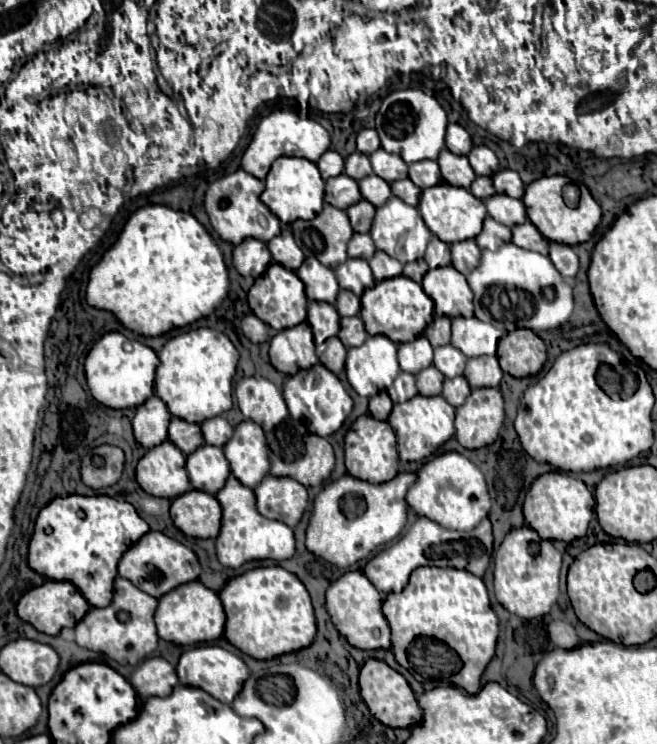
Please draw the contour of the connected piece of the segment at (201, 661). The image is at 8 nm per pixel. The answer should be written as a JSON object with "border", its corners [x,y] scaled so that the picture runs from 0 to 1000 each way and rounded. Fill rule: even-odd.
{"border":[[[300,868],[300,871],[291,871],[275,879],[272,892],[269,892],[269,909],[272,909],[275,919],[306,925],[306,927],[318,930],[324,938],[330,938],[333,944],[352,946],[355,938],[370,925],[370,917],[379,911],[379,901],[364,882],[346,876],[333,868]]]}

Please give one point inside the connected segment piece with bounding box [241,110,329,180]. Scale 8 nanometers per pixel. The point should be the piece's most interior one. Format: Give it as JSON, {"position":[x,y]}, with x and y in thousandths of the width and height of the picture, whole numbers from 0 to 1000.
{"position":[429,179]}

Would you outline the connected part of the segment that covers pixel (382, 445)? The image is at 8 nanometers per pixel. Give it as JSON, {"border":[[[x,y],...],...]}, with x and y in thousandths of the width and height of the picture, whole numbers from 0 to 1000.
{"border":[[[562,556],[546,559],[525,586],[525,626],[534,640],[565,651],[580,651],[601,642],[607,626],[607,610],[604,610],[604,589],[595,573],[589,567],[565,562]]]}

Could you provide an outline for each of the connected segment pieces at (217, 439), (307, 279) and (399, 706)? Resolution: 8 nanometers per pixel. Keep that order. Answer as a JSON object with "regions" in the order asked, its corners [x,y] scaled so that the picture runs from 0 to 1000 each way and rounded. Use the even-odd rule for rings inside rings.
{"regions":[[[[327,559],[327,562],[318,562],[315,567],[306,570],[306,581],[309,581],[309,589],[312,589],[315,597],[339,602],[342,594],[352,589],[355,575],[352,575],[352,570],[342,562]]],[[[464,347],[461,358],[452,363],[452,371],[464,382],[467,403],[489,403],[510,409],[516,382],[504,360],[492,358],[482,347]]],[[[559,887],[553,892],[549,906],[546,906],[546,925],[549,925],[549,935],[553,935],[556,946],[562,949],[568,965],[574,965],[586,976],[626,978],[641,970],[644,957],[632,941],[629,927],[623,925],[619,914],[604,901],[589,895],[583,887]]]]}

